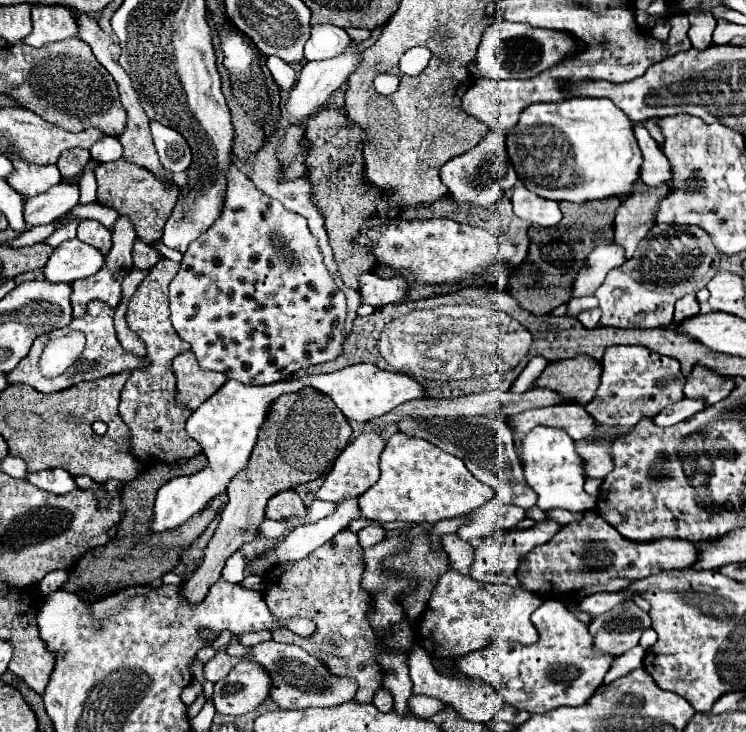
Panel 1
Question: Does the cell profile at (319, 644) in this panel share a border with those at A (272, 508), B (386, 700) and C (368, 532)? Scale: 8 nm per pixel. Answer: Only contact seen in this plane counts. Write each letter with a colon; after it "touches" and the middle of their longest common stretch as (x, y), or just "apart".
A: apart
B: touches (374, 692)
C: touches (358, 542)

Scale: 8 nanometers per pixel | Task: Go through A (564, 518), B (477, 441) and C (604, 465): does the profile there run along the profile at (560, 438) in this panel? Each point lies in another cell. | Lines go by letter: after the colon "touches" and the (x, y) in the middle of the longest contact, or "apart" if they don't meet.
A: touches (563, 509)
B: touches (523, 475)
C: touches (582, 458)

